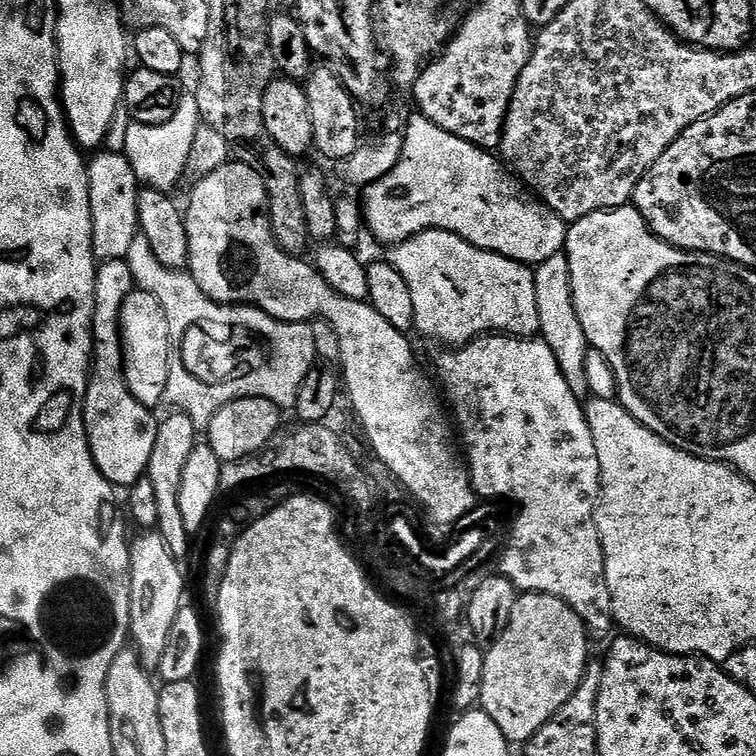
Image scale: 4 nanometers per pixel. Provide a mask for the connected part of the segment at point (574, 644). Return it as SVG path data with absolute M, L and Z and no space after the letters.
M525 592L517 595L514 614L510 614L510 622L502 635L487 645L484 653L484 669L482 670L482 694L479 707L502 730L502 734L513 745L527 744L562 706L578 690L584 680L584 673L588 671L590 657L588 657L590 637L584 627L582 618L574 614L574 610L562 598L554 598L550 594L541 592Z

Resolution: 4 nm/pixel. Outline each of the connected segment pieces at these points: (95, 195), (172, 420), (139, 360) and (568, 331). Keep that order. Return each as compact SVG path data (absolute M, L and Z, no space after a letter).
M100 150L87 161L90 182L90 218L92 245L97 261L127 260L134 238L140 235L138 198L142 191L140 179L134 174L123 152Z
M173 411L172 416L161 419L156 425L156 437L154 438L154 451L150 454L150 462L146 479L154 486L154 495L158 501L158 522L155 531L166 542L170 554L178 561L187 561L188 540L190 533L186 530L186 522L182 518L182 470L186 470L186 462L190 458L194 446L198 442L198 429L185 412Z
M136 288L127 296L120 315L120 336L124 347L124 373L131 394L148 408L157 409L164 401L169 381L169 350L172 344L166 310L152 292Z
M560 253L548 259L546 263L537 265L535 274L535 293L537 295L538 316L541 337L554 351L563 377L574 391L576 397L585 399L589 395L586 381L586 354L590 347L582 324L578 321L577 311L574 309L572 292L572 275L567 253Z

